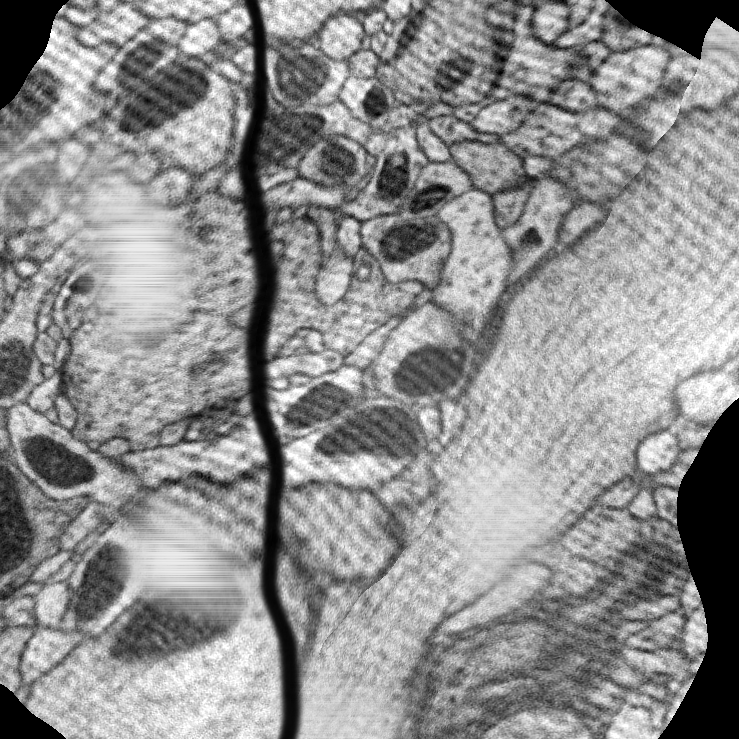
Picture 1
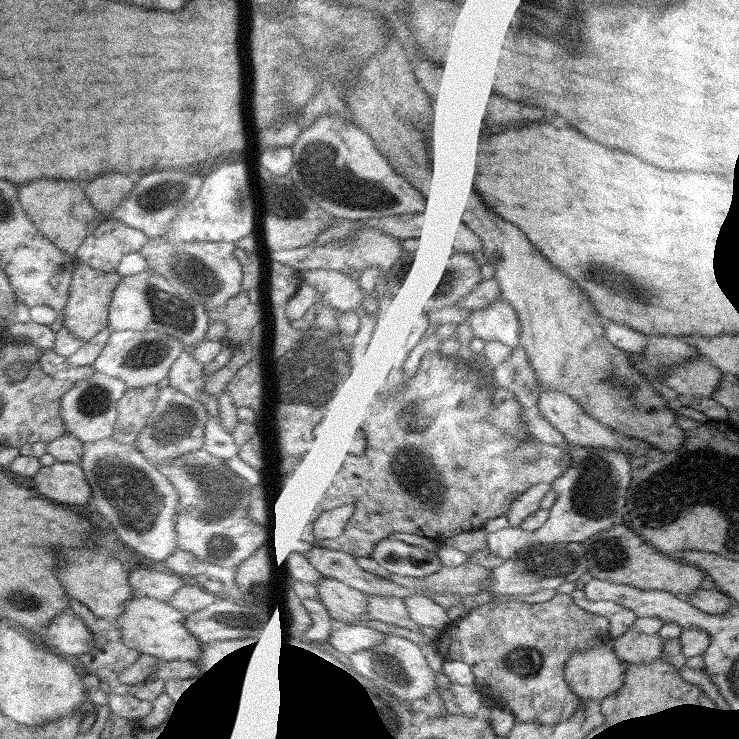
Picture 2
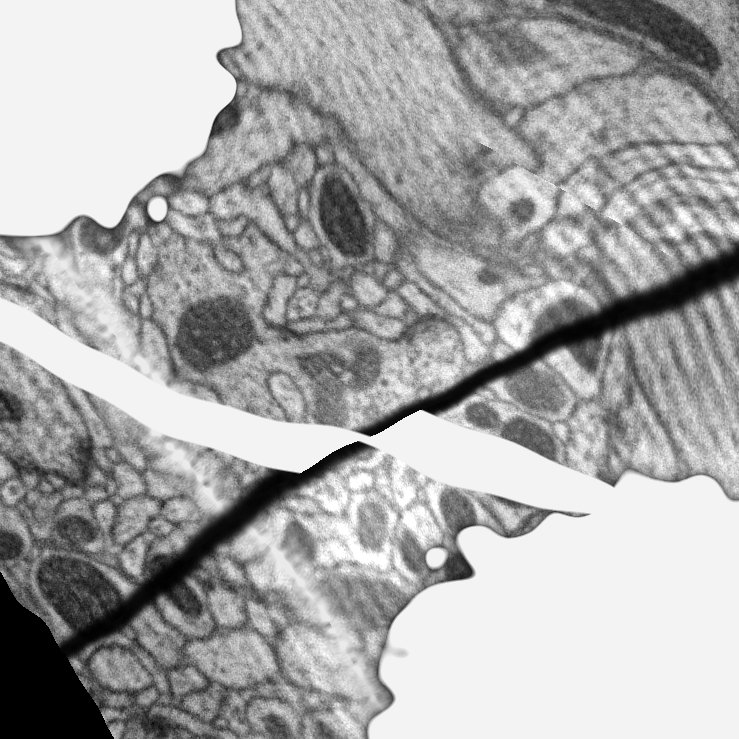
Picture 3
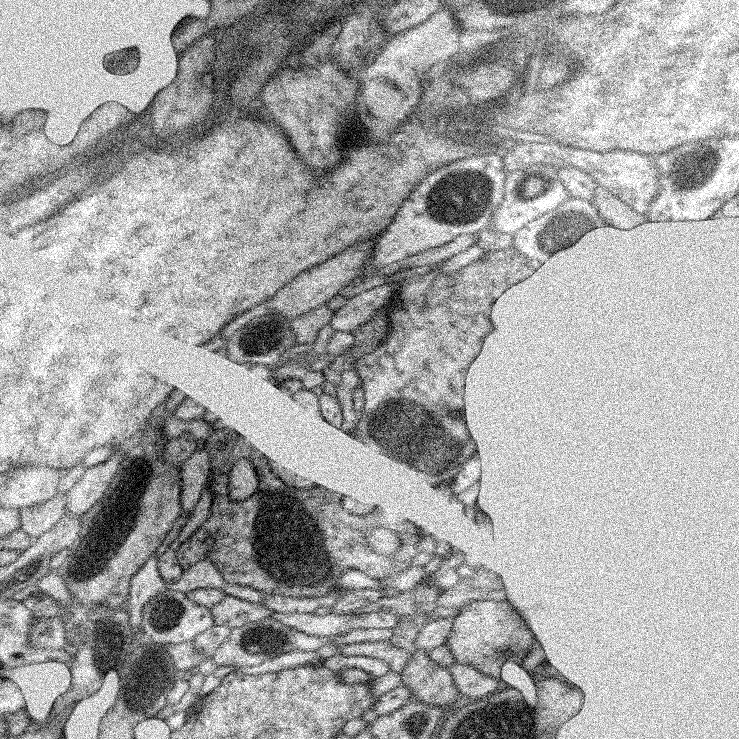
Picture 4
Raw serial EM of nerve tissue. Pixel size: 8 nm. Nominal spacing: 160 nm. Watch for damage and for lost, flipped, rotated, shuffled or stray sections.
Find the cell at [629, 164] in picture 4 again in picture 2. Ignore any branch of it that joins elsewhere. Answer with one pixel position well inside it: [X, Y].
[62, 210]

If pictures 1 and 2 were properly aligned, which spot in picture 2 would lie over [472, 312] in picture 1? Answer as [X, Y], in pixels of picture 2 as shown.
[231, 188]

